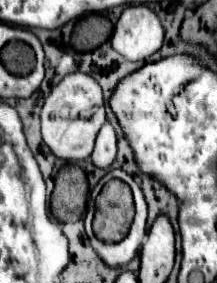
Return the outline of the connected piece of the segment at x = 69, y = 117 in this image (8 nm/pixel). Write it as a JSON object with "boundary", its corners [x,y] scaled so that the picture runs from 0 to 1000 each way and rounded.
{"boundary":[[[378,251],[304,265],[212,343],[194,378],[194,484],[240,541],[295,569],[359,576],[415,555],[433,491],[461,449],[488,435],[479,336],[452,286]]]}

